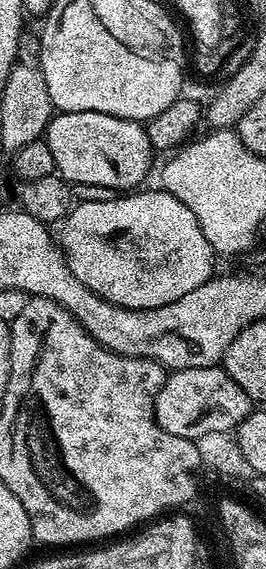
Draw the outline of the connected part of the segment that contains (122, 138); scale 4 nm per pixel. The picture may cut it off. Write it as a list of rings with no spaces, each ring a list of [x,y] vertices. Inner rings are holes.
[[[62,111],[48,123],[46,142],[54,157],[55,174],[69,185],[106,185],[117,193],[136,189],[152,167],[154,152],[145,124],[135,119],[93,111]]]

